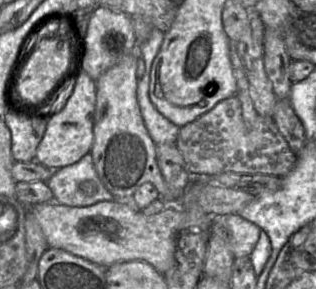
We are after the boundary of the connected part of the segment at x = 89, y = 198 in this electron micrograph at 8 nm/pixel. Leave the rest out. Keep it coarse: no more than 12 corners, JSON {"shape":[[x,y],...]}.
{"shape":[[91,152],[47,181],[55,202],[86,207],[114,201]]}

